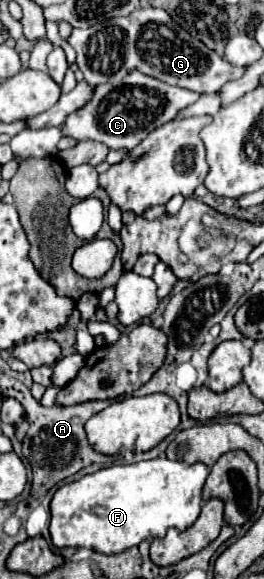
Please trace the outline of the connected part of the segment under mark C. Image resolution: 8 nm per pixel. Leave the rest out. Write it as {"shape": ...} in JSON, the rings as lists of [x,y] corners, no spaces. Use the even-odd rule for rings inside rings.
{"shape":[[[133,71],[119,83],[97,85],[93,99],[85,107],[81,107],[81,111],[69,115],[61,129],[63,135],[69,135],[77,141],[93,139],[105,143],[109,149],[133,149],[153,129],[169,123],[183,107],[195,103],[199,97],[199,93],[185,91],[181,87],[171,87],[155,77],[143,75],[141,71]]]}

